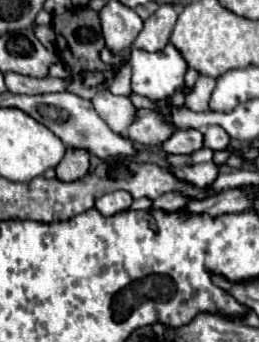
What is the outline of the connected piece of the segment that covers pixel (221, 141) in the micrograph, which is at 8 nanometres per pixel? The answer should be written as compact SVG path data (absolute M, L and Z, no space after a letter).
M209 126L205 132L205 146L211 150L225 150L231 144L231 136L221 126Z

